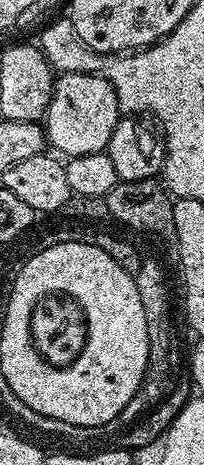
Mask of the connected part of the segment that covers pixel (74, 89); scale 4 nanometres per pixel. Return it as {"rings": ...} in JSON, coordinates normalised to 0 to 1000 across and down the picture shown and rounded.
{"rings":[[[304,157],[275,168],[260,185],[255,217],[211,256],[225,297],[245,314],[284,320],[284,331],[319,329],[328,338],[382,338],[412,329],[485,329],[529,318],[544,284],[593,254],[593,232],[578,209],[554,194],[554,181],[520,166],[471,157]]]}

